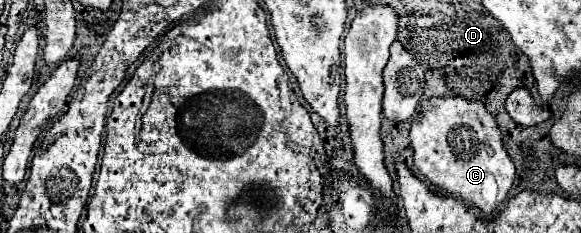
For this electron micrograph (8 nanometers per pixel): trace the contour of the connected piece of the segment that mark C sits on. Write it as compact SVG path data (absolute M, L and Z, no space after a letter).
M461 97L425 99L411 125L411 147L415 169L435 187L455 199L479 205L485 215L499 211L515 181L515 165L509 159L495 119L481 101L463 101Z

